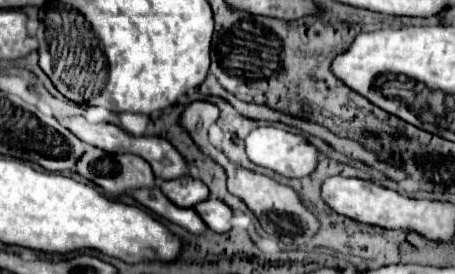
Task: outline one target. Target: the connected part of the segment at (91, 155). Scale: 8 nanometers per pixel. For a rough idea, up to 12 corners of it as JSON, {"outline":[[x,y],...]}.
{"outline":[[86,147],[76,173],[112,195],[154,185],[142,157]]}

